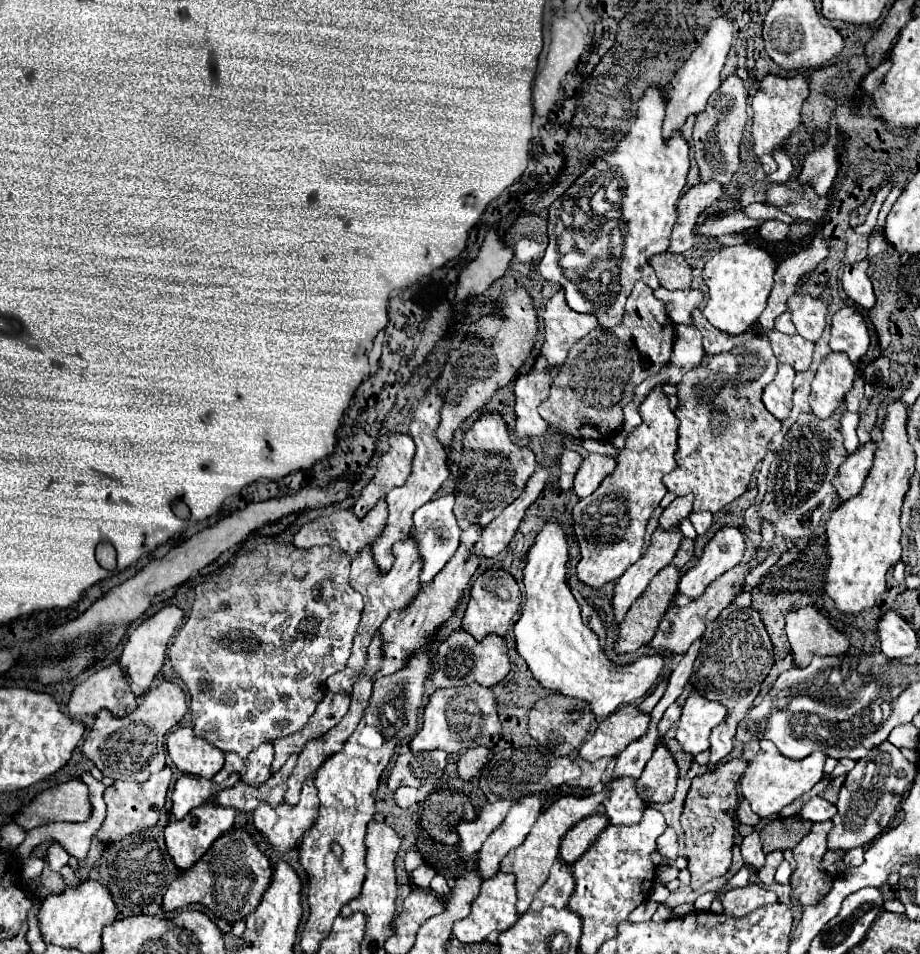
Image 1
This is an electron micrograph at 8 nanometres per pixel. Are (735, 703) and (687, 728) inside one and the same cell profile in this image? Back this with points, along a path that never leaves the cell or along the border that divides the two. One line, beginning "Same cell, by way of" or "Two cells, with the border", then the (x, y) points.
Two cells, with the border (697, 692), (725, 705), (727, 709), (726, 718), (717, 727), (712, 729), (709, 748)

